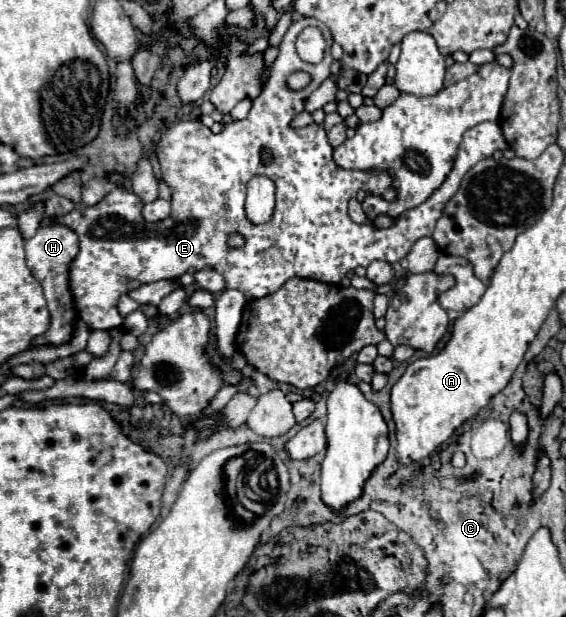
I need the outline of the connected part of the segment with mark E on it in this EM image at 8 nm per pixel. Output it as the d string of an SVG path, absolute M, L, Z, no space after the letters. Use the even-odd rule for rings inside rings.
M304 17L300 21L294 21L282 43L280 43L280 53L276 57L276 61L270 67L268 79L264 83L262 93L252 101L252 107L248 117L230 125L224 125L222 133L214 135L205 125L202 125L199 120L184 120L174 123L172 127L166 129L166 133L160 137L158 141L158 160L162 171L162 179L171 189L171 213L164 221L160 223L146 223L142 219L142 201L138 199L138 195L134 195L130 189L126 187L116 187L116 191L110 191L100 203L96 203L94 207L76 207L72 213L58 217L58 221L62 221L64 225L68 225L70 229L74 229L78 233L80 239L80 251L70 267L70 289L74 295L74 303L76 309L80 313L80 317L88 323L90 329L114 329L122 325L122 315L118 313L118 299L120 295L124 295L126 289L126 281L136 279L140 283L154 283L154 281L162 281L162 279L170 279L170 281L178 281L184 273L196 273L200 269L214 269L218 271L228 289L238 289L246 295L246 299L262 299L274 291L278 291L290 277L308 277L308 279L316 279L322 283L330 283L330 285L340 285L342 279L348 275L348 271L354 271L358 265L368 267L372 261L386 261L386 263L396 263L400 259L404 259L410 251L410 247L426 235L432 235L436 221L442 215L442 207L446 205L446 201L458 191L462 177L466 175L466 171L470 171L470 167L474 167L478 161L492 157L494 151L498 149L506 149L508 145L504 143L504 135L498 123L484 123L478 127L472 127L470 131L466 131L454 167L450 171L450 175L446 177L446 181L442 183L442 187L438 191L434 191L434 195L430 195L430 199L426 199L426 203L406 211L404 215L394 220L394 224L388 229L380 229L374 223L362 223L356 225L346 209L348 209L348 201L352 197L356 197L358 189L366 189L366 193L374 193L374 195L382 195L384 199L394 199L394 189L390 185L390 175L386 171L382 173L370 173L370 171L352 171L352 169L342 169L334 163L333 148L328 142L327 132L321 125L312 123L303 128L288 127L292 117L300 111L304 111L304 101L306 97L330 75L330 65L332 65L332 57L330 57L330 47L332 47L332 35L328 31L328 27L312 17ZM308 25L316 25L324 39L326 39L326 57L322 59L322 65L312 65L317 63L304 63L298 57L298 49L296 49L296 37L298 33L308 27ZM294 71L306 71L310 73L312 81L308 87L300 89L300 91L292 91L286 83L288 75L292 75ZM260 147L268 147L272 149L272 165L262 165L260 161ZM254 175L266 175L270 177L276 185L278 185L278 201L276 201L276 209L270 221L254 225L246 213L244 213L244 199L246 199L246 183L254 177ZM232 233L240 233L244 237L244 245L242 247L230 247L228 245L228 235Z

